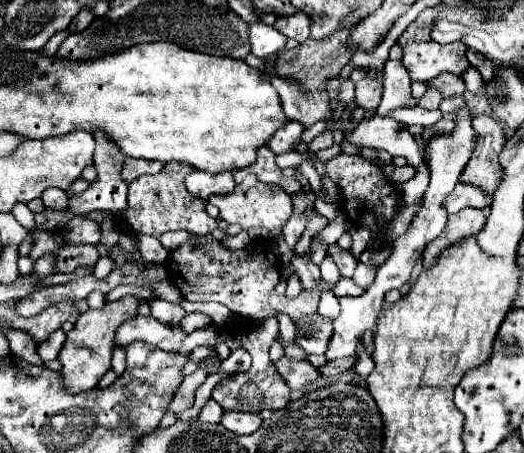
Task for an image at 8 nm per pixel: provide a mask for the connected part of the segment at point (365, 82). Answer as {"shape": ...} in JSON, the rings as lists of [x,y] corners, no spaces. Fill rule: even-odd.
{"shape":[[[363,69],[353,71],[351,79],[355,81],[357,89],[355,89],[355,103],[357,107],[361,107],[363,111],[377,111],[379,103],[381,103],[381,81],[383,81],[383,73],[379,71],[377,79],[371,79]]]}

